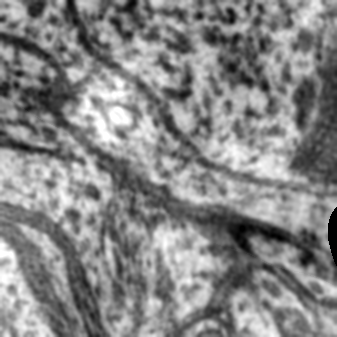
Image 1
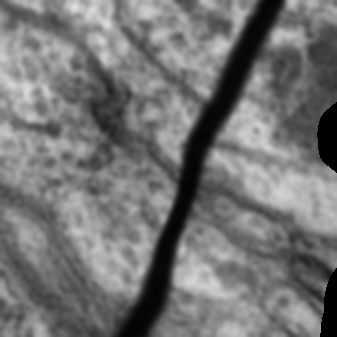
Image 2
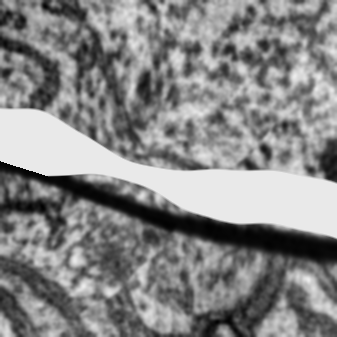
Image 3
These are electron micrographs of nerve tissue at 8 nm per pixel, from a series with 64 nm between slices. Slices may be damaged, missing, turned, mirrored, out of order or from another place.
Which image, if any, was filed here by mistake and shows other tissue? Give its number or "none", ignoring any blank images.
none

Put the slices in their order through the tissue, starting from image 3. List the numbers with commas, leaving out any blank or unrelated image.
3, 1, 2

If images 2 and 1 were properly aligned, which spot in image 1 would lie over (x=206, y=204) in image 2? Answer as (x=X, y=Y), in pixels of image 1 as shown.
(x=213, y=228)

